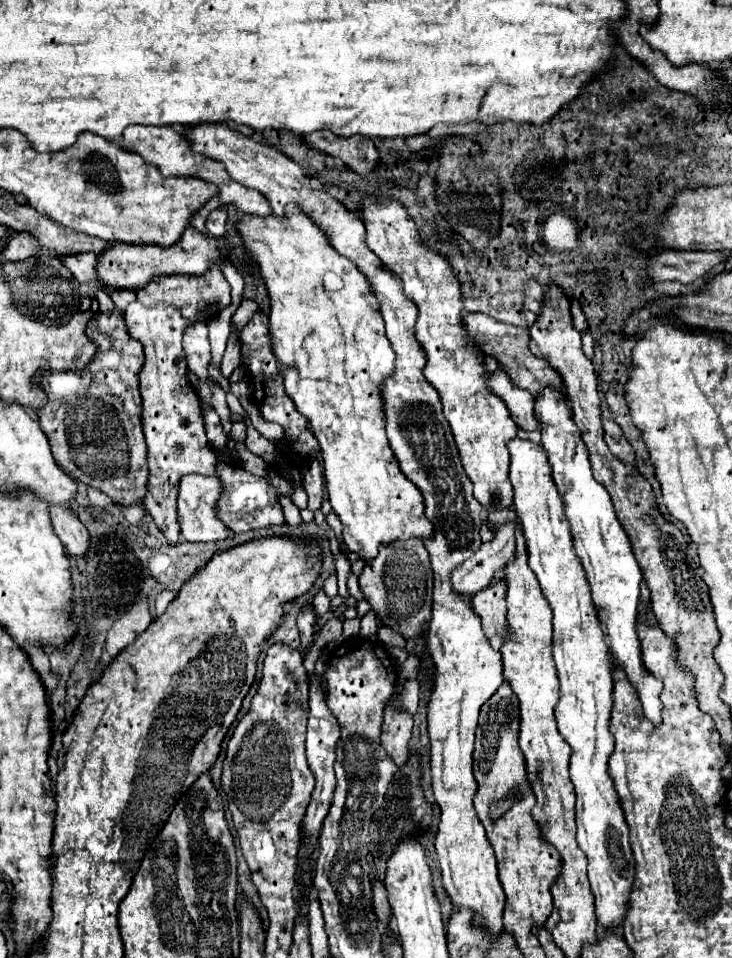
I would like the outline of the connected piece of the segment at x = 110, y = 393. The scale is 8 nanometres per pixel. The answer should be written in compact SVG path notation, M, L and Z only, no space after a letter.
M112 309L108 313L98 311L88 323L88 335L98 345L96 361L88 365L84 371L56 371L56 373L44 373L40 377L40 385L44 385L44 391L50 397L50 403L40 409L38 419L42 431L48 435L52 453L56 455L56 461L60 461L60 467L74 479L106 493L120 505L136 505L142 503L142 497L146 493L146 465L144 465L144 435L140 425L140 391L138 391L138 373L144 365L144 349L140 341L132 339L124 325L124 311Z

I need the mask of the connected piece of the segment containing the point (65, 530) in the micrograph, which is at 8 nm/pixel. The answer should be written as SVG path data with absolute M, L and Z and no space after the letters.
M52 507L50 515L52 515L54 531L60 537L62 545L66 547L68 555L74 557L76 561L82 561L84 557L88 557L90 535L86 527L78 521L78 517L72 511L66 511L60 507Z

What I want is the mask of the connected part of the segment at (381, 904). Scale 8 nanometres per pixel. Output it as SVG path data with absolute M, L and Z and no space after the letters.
M374 879L372 885L374 885L374 889L372 889L372 893L374 893L374 911L376 911L376 915L378 915L384 923L388 923L388 921L390 921L390 913L388 913L386 889L382 887L382 883L378 883L378 879Z

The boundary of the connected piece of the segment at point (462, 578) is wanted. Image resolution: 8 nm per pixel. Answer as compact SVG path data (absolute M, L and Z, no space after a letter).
M516 521L498 525L494 537L482 543L474 557L452 571L450 583L458 595L474 595L480 589L486 589L492 577L516 557L516 527Z

